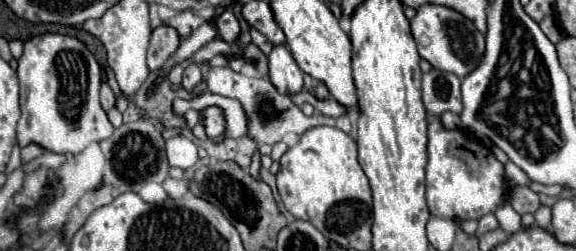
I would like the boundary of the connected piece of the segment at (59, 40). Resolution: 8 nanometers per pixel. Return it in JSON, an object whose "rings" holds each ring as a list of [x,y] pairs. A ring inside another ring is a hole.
{"rings":[[[43,33],[35,35],[25,41],[23,57],[17,65],[19,85],[21,85],[21,121],[17,125],[17,143],[19,147],[27,147],[31,143],[49,149],[59,155],[77,155],[89,143],[99,143],[113,135],[115,127],[107,119],[105,109],[99,101],[99,87],[101,87],[101,65],[87,49],[83,41],[71,35],[61,33]]]}

